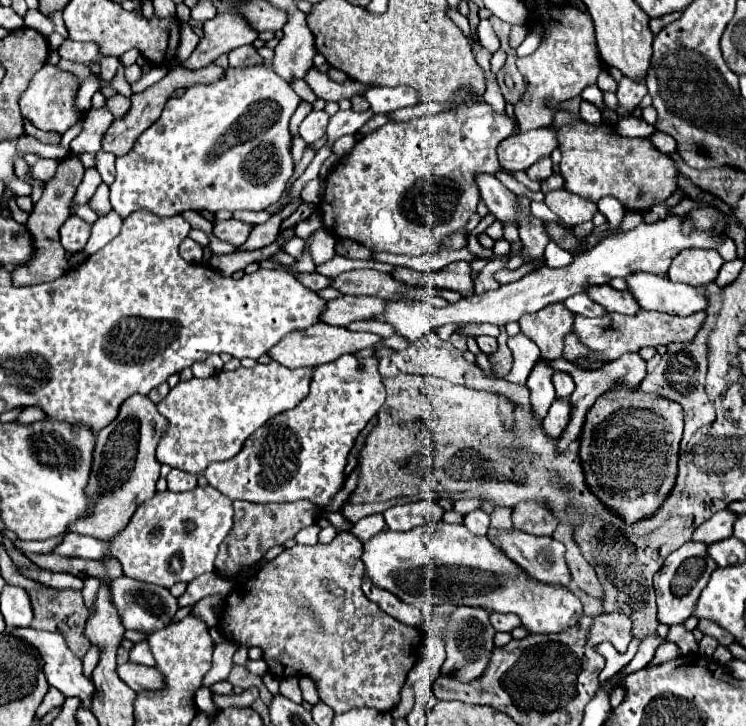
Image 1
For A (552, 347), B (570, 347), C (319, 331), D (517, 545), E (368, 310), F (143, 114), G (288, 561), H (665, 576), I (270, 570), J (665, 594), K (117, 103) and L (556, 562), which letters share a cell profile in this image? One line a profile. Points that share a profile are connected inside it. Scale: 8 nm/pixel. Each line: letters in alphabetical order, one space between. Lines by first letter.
A
B
C
D L
E
F
G I
H J
K

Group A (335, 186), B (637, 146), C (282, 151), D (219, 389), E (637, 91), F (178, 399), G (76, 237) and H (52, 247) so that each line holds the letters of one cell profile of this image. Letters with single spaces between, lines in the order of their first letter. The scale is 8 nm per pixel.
A
B
C
D F
E
G
H

